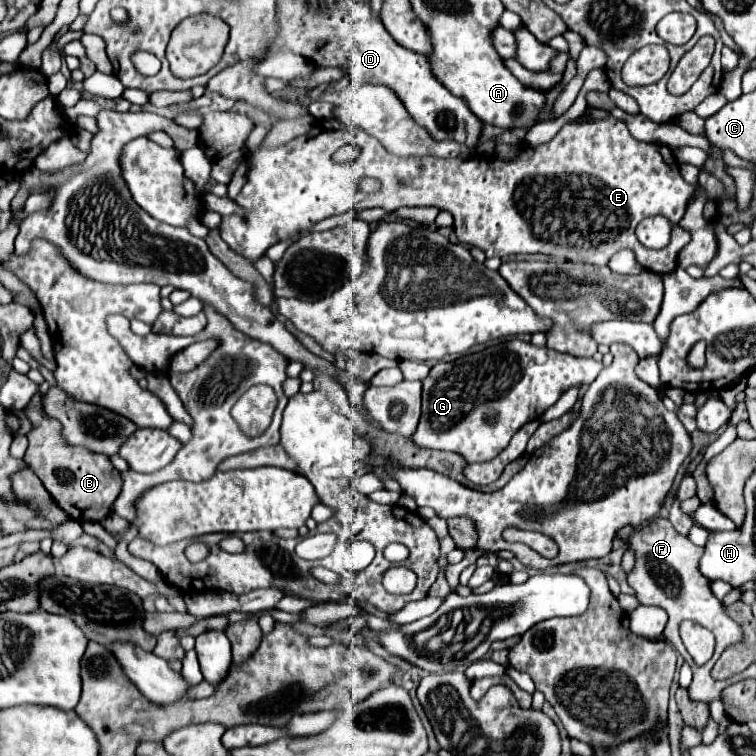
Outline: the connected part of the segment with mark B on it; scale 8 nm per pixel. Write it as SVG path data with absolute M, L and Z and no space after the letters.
M35 394L25 408L26 417L32 423L32 430L26 434L28 438L28 450L24 454L24 460L30 464L30 468L36 472L36 476L42 480L50 496L56 500L56 504L72 518L76 520L76 508L80 522L98 522L106 514L110 514L110 506L114 498L118 496L122 478L120 472L112 466L110 458L104 454L96 454L86 450L84 446L72 446L62 436L62 424L56 419L48 417L42 408L41 401L37 401Z

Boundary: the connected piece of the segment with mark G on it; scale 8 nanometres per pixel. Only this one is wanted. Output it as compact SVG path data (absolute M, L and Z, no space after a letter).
M518 338L448 364L434 364L422 380L422 418L412 440L422 448L456 452L468 464L488 462L508 446L516 430L540 418L564 390L594 382L602 366L594 358L568 358Z

